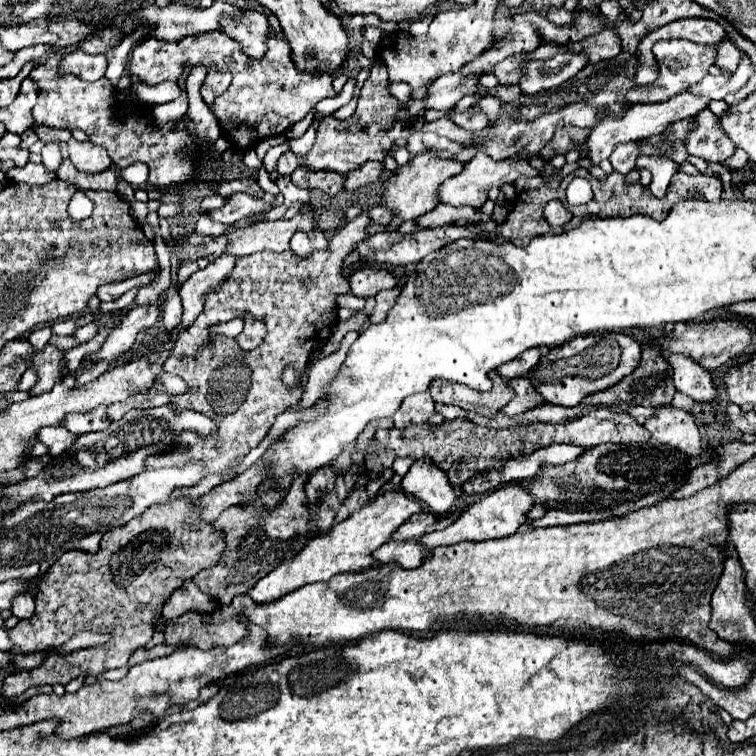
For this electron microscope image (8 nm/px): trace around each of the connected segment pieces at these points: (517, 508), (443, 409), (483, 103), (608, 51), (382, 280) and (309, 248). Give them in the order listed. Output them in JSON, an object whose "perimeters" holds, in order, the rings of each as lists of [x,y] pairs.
{"perimeters":[[[[508,483],[502,485],[500,489],[482,495],[474,505],[470,505],[452,525],[448,525],[442,531],[434,531],[424,535],[422,539],[418,539],[420,545],[424,545],[426,549],[434,549],[434,547],[448,547],[448,545],[456,545],[460,541],[486,541],[486,539],[498,539],[498,537],[508,537],[514,535],[518,531],[518,527],[526,521],[526,513],[532,507],[532,497],[528,493],[528,489],[520,483]]],[[[436,403],[436,405],[434,405],[434,411],[440,413],[444,419],[456,419],[456,417],[462,417],[462,409],[456,407],[456,405],[442,405],[442,403]]],[[[492,96],[483,97],[478,104],[478,109],[482,109],[489,121],[495,121],[500,115],[501,101]]],[[[604,29],[596,35],[582,39],[582,41],[570,43],[568,51],[570,53],[586,53],[588,65],[592,65],[598,61],[612,61],[622,51],[622,45],[620,45],[620,39],[616,37],[614,31]]],[[[370,265],[360,267],[348,281],[350,281],[352,293],[356,297],[362,297],[362,299],[376,297],[382,289],[394,289],[396,287],[396,279],[392,277],[392,273],[388,269],[370,267]]],[[[294,233],[290,241],[290,249],[300,257],[308,257],[316,249],[326,249],[326,245],[328,239],[324,233]]]]}

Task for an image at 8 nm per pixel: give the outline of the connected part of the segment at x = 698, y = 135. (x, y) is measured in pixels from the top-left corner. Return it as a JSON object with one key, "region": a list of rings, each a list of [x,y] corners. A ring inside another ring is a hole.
{"region":[[[704,109],[692,117],[694,125],[686,137],[686,151],[706,161],[722,163],[736,151],[734,143],[724,133],[716,117]]]}

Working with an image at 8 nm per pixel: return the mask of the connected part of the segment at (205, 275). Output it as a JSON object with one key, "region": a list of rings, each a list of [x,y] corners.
{"region":[[[224,253],[222,257],[218,257],[212,265],[208,265],[206,269],[198,269],[182,287],[180,287],[180,297],[182,297],[182,319],[180,323],[166,331],[164,335],[158,333],[154,335],[154,341],[150,341],[150,345],[144,345],[144,349],[158,349],[160,345],[164,345],[172,335],[180,333],[182,329],[190,327],[198,313],[202,313],[202,307],[204,307],[204,297],[208,291],[214,291],[218,289],[226,277],[232,273],[234,269],[234,261],[236,257],[234,255],[228,255]]]}

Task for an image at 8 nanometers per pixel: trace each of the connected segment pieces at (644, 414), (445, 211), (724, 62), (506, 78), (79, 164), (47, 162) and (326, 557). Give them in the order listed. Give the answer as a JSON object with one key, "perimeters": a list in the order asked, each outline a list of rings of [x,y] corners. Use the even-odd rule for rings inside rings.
{"perimeters":[[[[634,405],[632,409],[630,409],[630,415],[640,423],[644,423],[646,419],[650,419],[652,415],[654,415],[654,409],[652,407],[642,407],[642,405]]],[[[438,205],[436,209],[424,213],[422,217],[418,217],[414,223],[422,229],[432,229],[432,227],[440,227],[446,223],[456,223],[458,219],[467,219],[472,223],[481,221],[480,213],[470,209],[470,207],[452,207],[452,205]]],[[[726,39],[716,49],[716,65],[722,69],[734,71],[738,67],[740,57],[742,57],[742,53],[734,45],[730,45],[730,41],[726,41]]],[[[514,55],[514,57],[508,57],[506,61],[498,63],[494,67],[496,79],[502,85],[516,85],[520,81],[520,67],[522,67],[522,63],[524,63],[522,55]]],[[[70,139],[68,151],[70,151],[70,161],[74,163],[74,167],[78,171],[102,173],[112,165],[112,159],[110,159],[108,151],[102,145],[94,145],[90,141],[80,143],[76,139]]],[[[50,142],[45,144],[41,151],[42,163],[48,171],[56,173],[61,162],[62,156],[58,142]]],[[[384,491],[384,493],[380,493],[374,503],[366,503],[360,511],[356,511],[346,521],[338,523],[326,535],[314,537],[300,553],[294,555],[292,561],[282,563],[272,573],[262,577],[248,591],[248,597],[252,597],[256,603],[270,603],[270,601],[280,599],[280,597],[284,597],[286,593],[290,593],[290,591],[294,591],[298,587],[308,585],[308,583],[328,581],[330,577],[334,577],[338,573],[348,573],[348,571],[356,573],[356,571],[368,569],[374,563],[372,561],[372,551],[376,547],[380,547],[382,543],[386,543],[392,537],[392,533],[410,515],[414,515],[418,511],[420,511],[420,505],[402,491]]]]}

